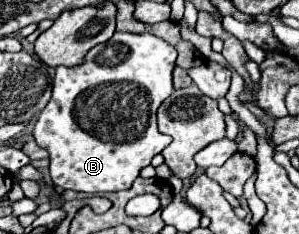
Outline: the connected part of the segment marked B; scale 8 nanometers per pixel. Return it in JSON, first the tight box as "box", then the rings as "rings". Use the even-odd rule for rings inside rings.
{"box":[34,33,176,193],"rings":[[[114,33],[108,43],[96,45],[82,65],[56,67],[52,97],[34,127],[36,143],[50,153],[50,177],[54,185],[84,193],[124,191],[132,187],[134,179],[150,165],[152,157],[162,153],[170,143],[170,137],[162,135],[156,127],[156,111],[174,91],[172,71],[176,67],[176,57],[176,49],[156,35]]]}

